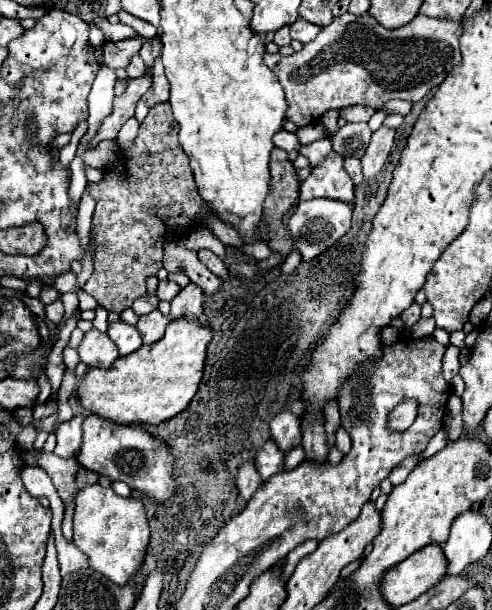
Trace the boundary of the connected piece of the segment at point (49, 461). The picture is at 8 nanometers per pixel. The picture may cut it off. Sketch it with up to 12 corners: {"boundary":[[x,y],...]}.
{"boundary":[[38,451],[40,467],[58,489],[66,513],[62,533],[72,541],[76,507],[76,457]]}

